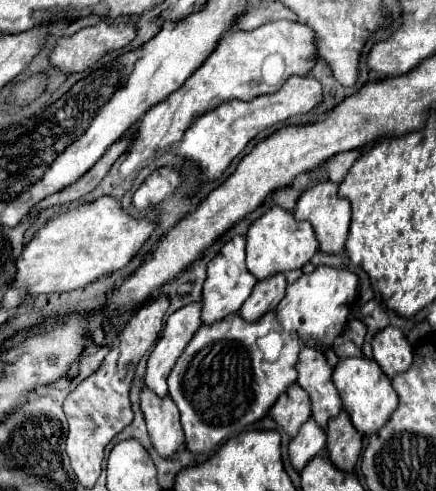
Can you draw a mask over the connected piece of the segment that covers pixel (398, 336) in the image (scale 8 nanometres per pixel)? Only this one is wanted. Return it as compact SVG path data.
M391 325L379 331L373 339L373 359L389 379L407 371L413 361L413 351L403 331Z

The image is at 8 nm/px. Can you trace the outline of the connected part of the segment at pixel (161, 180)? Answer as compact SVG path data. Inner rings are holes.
M159 169L147 177L147 181L135 191L133 205L137 211L145 211L151 205L161 203L165 197L173 193L173 189L181 183L181 175L177 169Z

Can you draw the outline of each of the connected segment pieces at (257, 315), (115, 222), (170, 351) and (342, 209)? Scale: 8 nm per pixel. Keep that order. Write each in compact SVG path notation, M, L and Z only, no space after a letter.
M281 273L259 281L253 293L249 295L249 299L239 309L239 315L245 321L259 321L265 313L275 311L279 301L285 297L285 287L287 287L287 281L285 281L285 275Z
M101 195L93 203L79 205L77 209L61 211L23 247L9 287L19 289L25 295L49 295L85 287L99 277L123 269L141 251L157 227L159 219L149 221L145 217L133 217L123 211L119 199L109 195Z
M191 303L173 315L167 317L165 329L161 331L155 349L149 353L147 371L145 371L145 385L157 397L167 397L167 377L175 367L179 355L189 345L193 333L201 327L201 307L199 303Z
M323 181L311 189L307 189L299 201L297 201L297 209L295 209L295 219L297 221L309 221L315 229L315 237L319 241L319 249L323 253L329 255L337 255L343 253L345 249L345 241L349 235L349 221L351 221L351 203L347 199L341 199L337 195L337 185L331 181Z

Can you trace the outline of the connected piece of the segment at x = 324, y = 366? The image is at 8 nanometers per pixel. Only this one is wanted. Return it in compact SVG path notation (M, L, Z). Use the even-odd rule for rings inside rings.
M303 347L297 361L297 373L297 383L311 399L311 417L325 429L329 419L341 413L341 397L331 385L333 367L327 363L325 355L313 351L311 347Z

